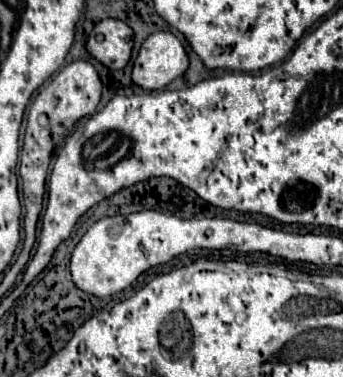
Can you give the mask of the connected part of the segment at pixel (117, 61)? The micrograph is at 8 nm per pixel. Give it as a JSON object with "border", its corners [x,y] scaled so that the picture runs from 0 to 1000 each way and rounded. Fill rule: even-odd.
{"border":[[[300,50],[259,93],[254,135],[318,183],[359,183],[388,135],[388,77],[347,50]]]}

